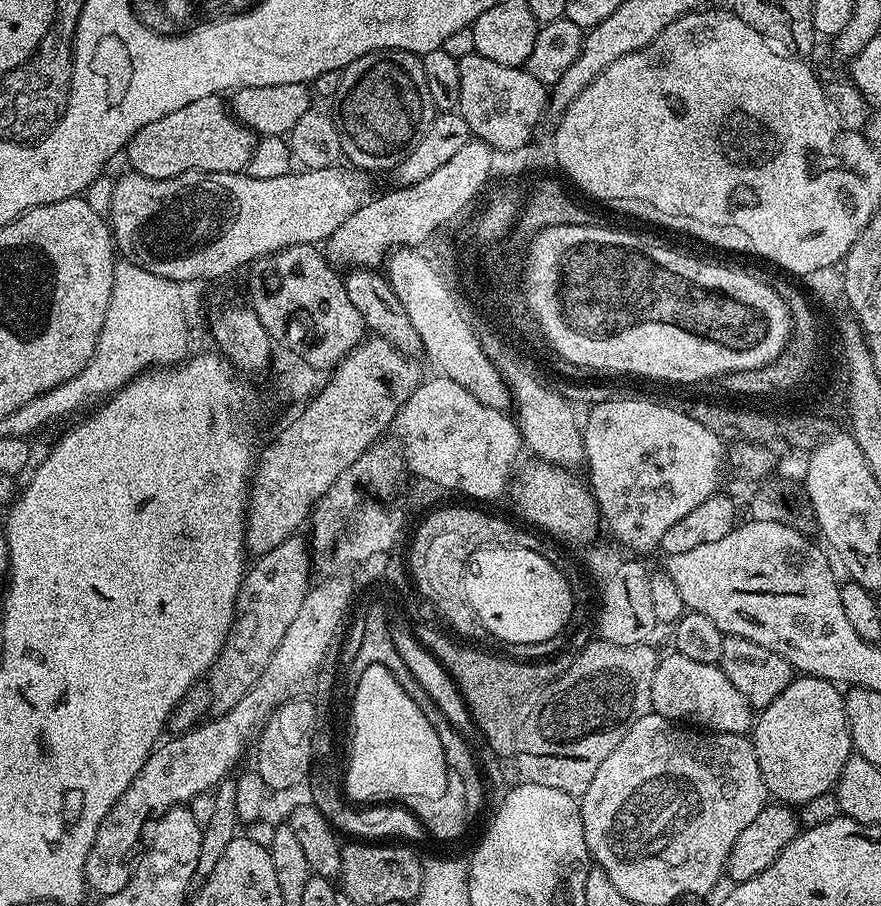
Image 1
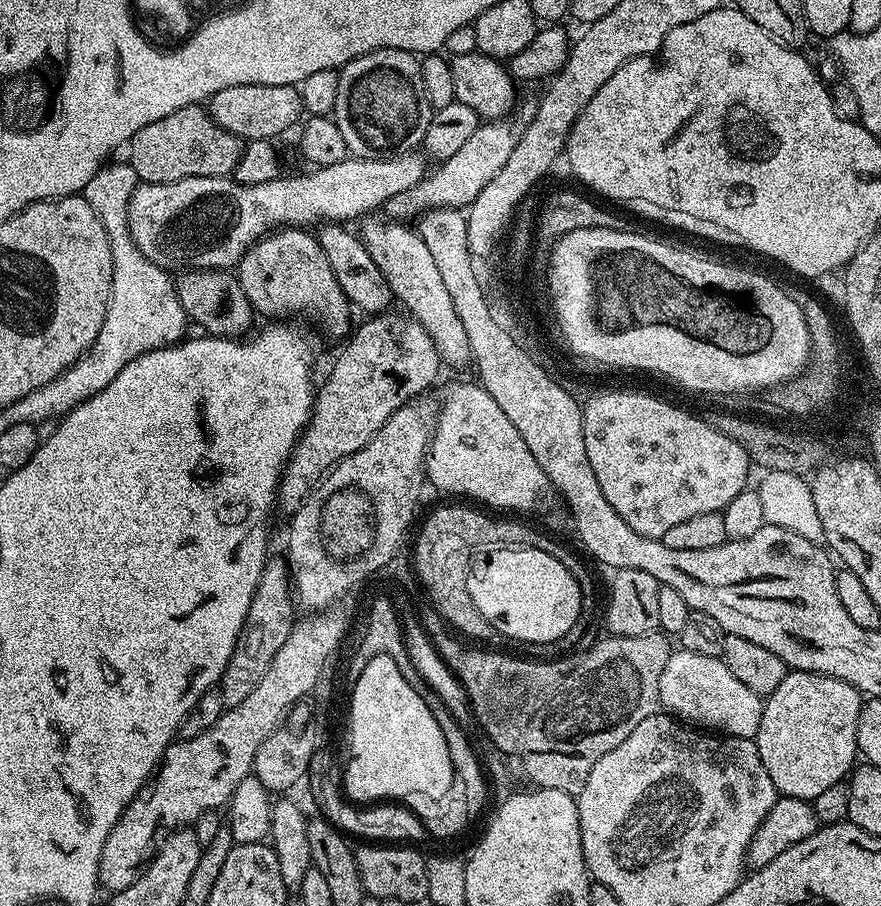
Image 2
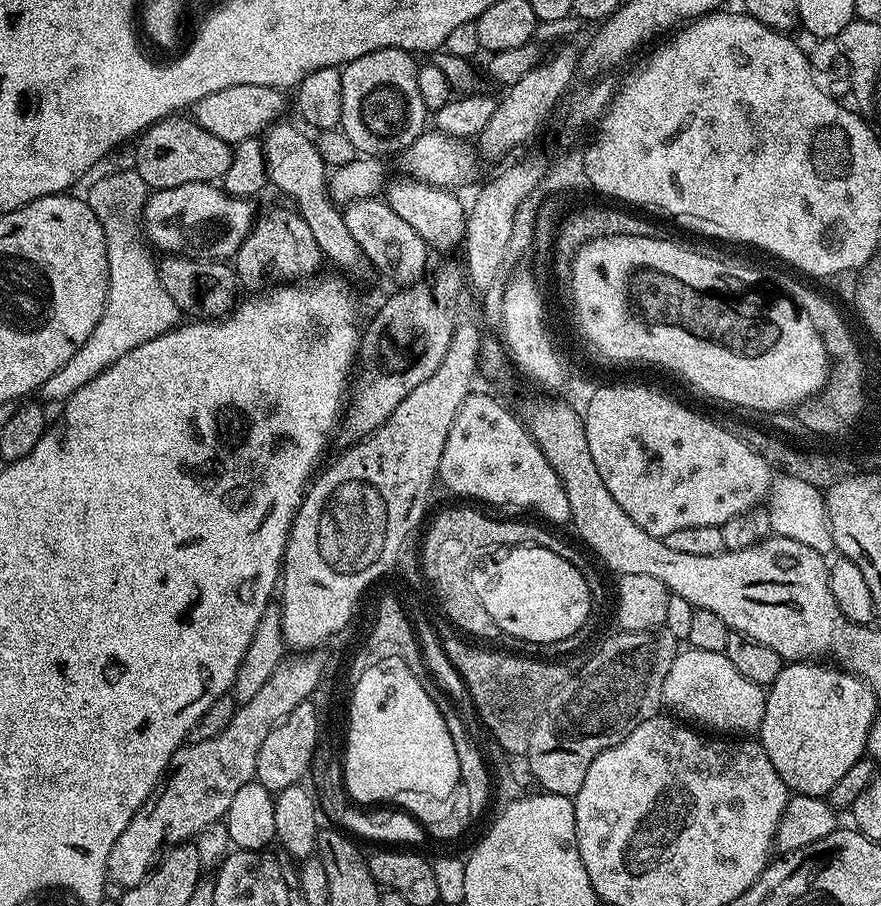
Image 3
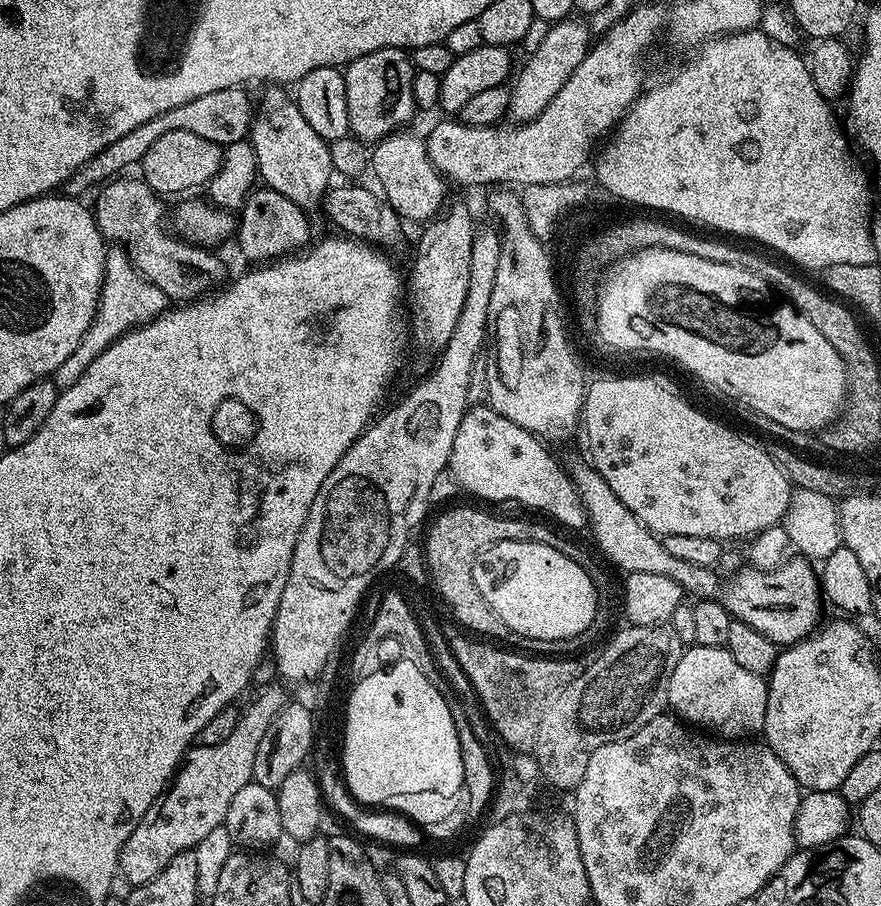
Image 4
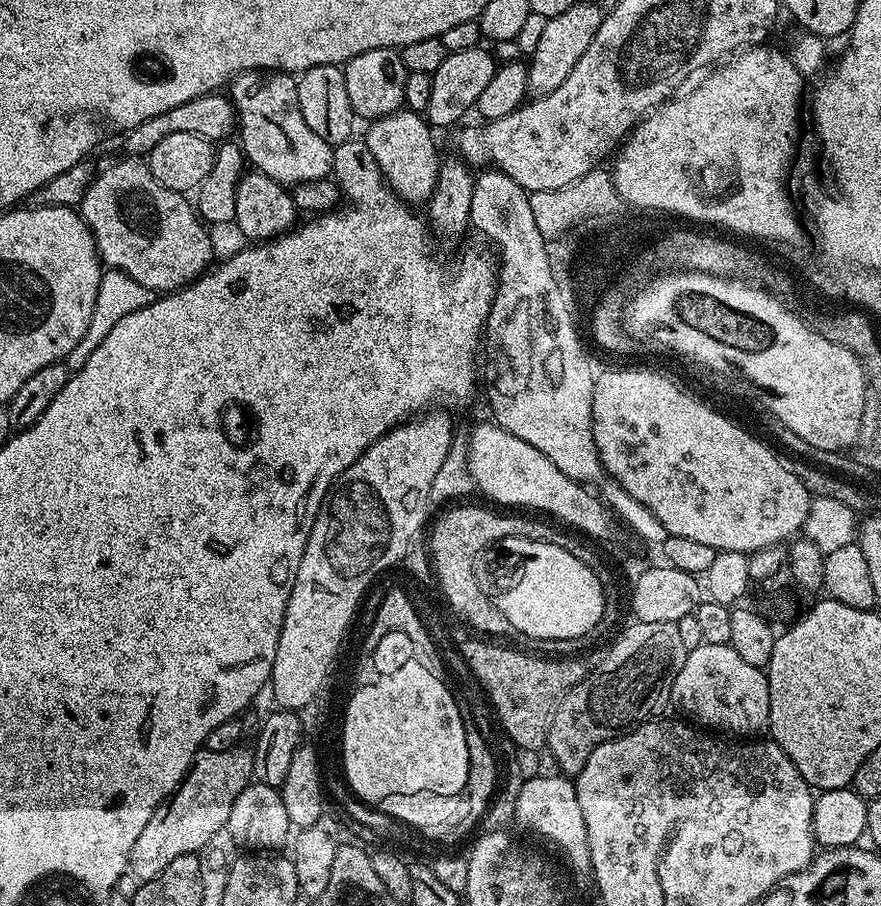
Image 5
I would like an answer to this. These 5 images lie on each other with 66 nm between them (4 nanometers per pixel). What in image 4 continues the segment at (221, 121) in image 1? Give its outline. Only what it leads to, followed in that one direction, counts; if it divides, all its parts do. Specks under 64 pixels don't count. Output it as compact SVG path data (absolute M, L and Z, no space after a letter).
M170 130L168 133L162 135L162 138L158 138L156 142L150 146L146 152L144 159L138 164L139 170L144 171L142 173L142 179L144 183L149 184L157 194L161 197L169 198L175 192L184 192L180 194L188 194L191 188L203 189L214 178L214 174L218 174L218 166L222 162L224 157L224 149L214 142L210 142L209 139L202 138L201 135L192 134L187 130Z

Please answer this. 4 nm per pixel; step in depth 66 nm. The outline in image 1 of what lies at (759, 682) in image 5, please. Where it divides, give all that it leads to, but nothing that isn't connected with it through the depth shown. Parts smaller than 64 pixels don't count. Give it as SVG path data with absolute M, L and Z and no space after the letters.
M677 651L671 655L665 655L654 670L652 711L670 721L703 726L710 732L744 734L753 727L754 709L746 702L746 698L742 698L742 694L738 694L734 682L726 678L719 664L694 662Z

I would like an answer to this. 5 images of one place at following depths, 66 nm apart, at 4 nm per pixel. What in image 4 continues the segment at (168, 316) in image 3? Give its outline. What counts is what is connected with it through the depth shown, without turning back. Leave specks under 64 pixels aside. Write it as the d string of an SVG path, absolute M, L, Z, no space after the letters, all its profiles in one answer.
M109 247L104 254L104 285L100 288L100 304L86 334L82 334L82 342L78 342L78 350L74 350L74 354L70 354L70 358L66 358L66 362L62 362L54 373L57 389L74 386L74 382L86 374L86 366L90 366L90 362L94 362L98 354L102 354L119 336L148 323L167 308L167 296L133 267L123 248Z

